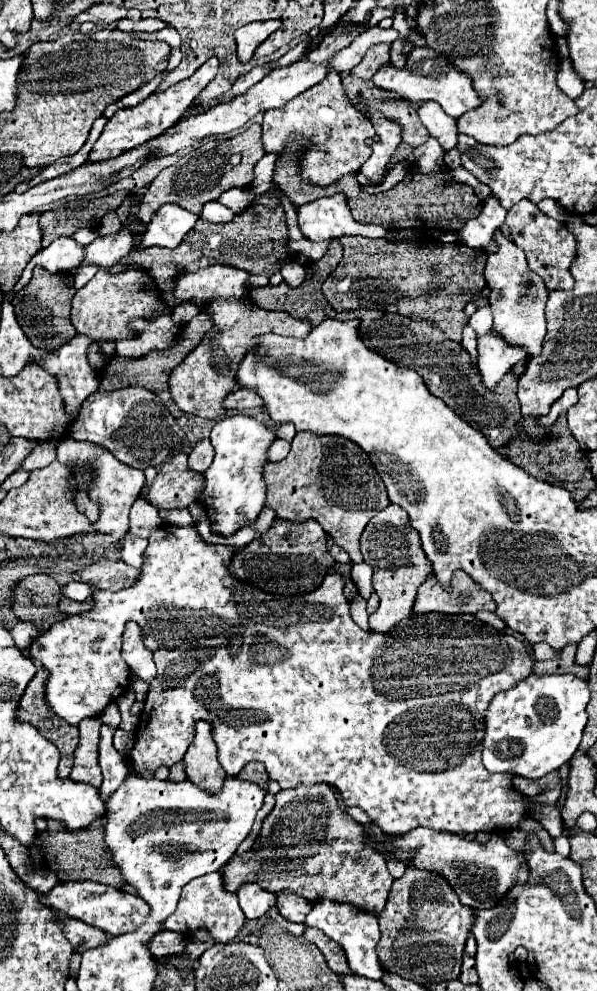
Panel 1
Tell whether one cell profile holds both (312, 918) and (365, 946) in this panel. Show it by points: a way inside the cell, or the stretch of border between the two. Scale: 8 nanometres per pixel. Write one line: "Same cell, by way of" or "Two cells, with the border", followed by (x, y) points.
Same cell, by way of (330, 927), (353, 931)

